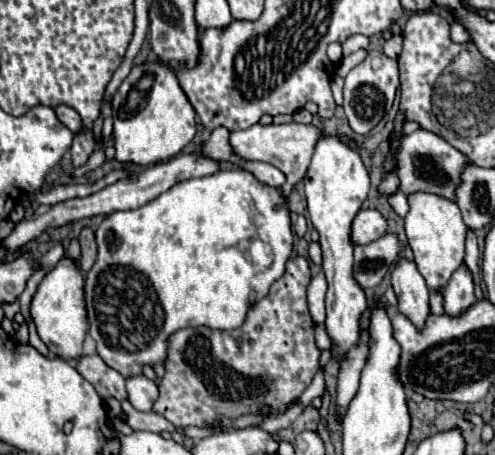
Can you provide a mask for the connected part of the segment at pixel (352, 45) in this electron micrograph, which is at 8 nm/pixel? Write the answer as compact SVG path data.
M353 35L349 37L345 43L342 43L343 55L347 57L349 53L357 51L357 49L369 49L369 37L365 35Z

